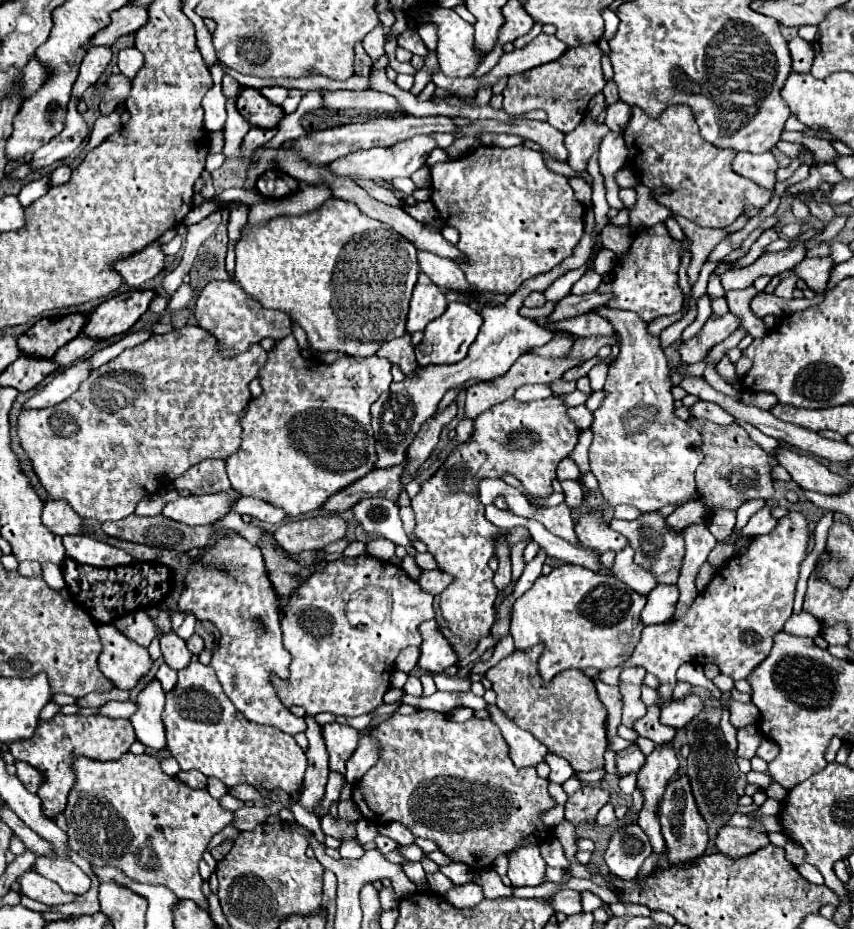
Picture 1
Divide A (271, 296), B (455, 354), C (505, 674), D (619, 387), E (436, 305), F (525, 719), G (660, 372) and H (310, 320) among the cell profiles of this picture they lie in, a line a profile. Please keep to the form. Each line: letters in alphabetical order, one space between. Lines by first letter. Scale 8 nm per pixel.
A H
B
C F
D G
E

